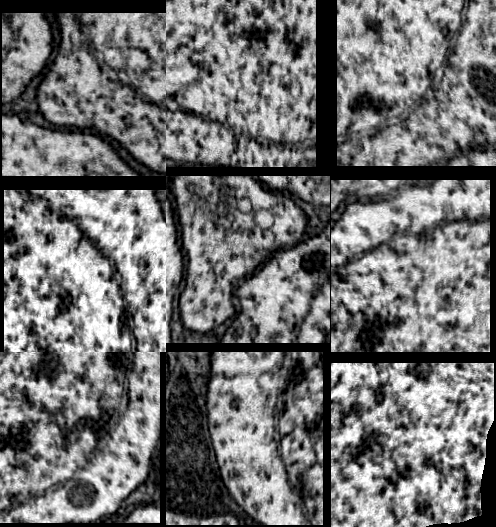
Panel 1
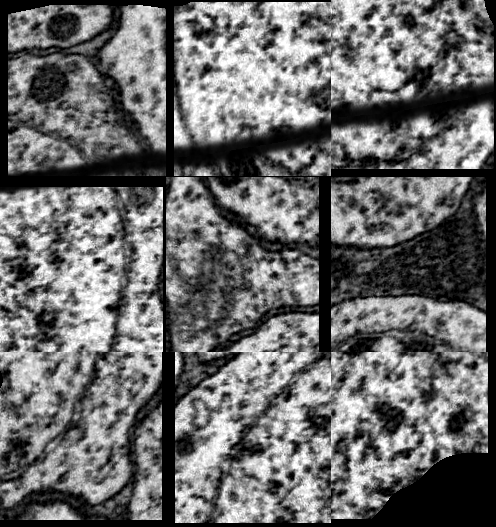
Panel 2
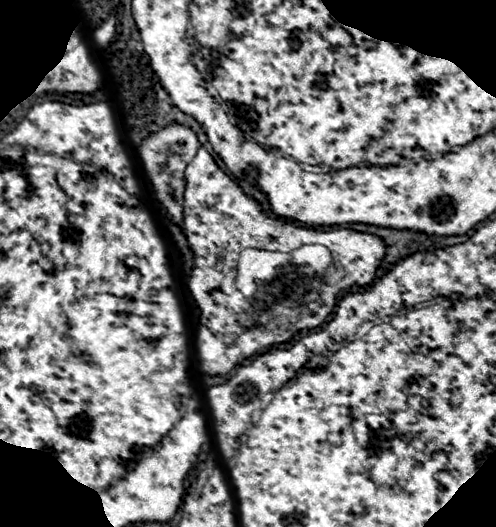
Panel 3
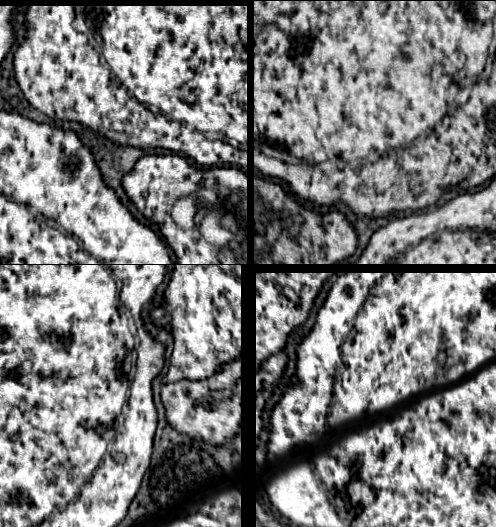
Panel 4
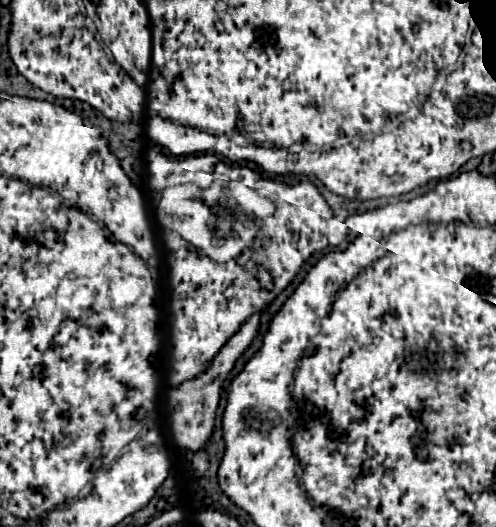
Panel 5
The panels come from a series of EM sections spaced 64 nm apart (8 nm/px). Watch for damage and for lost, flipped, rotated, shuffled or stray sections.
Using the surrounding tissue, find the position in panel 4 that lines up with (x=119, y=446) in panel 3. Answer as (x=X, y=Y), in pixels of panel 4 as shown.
(x=493, y=252)

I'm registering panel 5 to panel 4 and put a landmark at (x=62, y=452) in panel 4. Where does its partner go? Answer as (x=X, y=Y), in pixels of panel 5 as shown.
(x=83, y=443)

